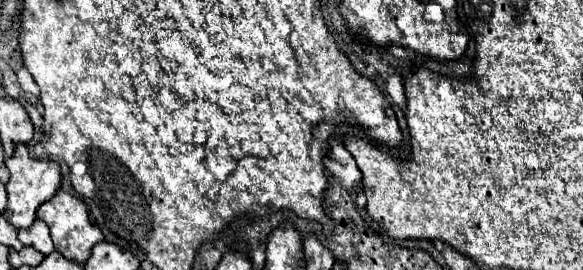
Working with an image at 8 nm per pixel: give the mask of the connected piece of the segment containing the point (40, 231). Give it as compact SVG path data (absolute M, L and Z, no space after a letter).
M35 220L31 224L31 228L25 228L25 230L19 230L19 240L25 244L25 246L33 246L35 250L39 250L41 254L51 254L55 248L53 248L53 240L49 236L49 228L47 224L43 224L43 220Z

